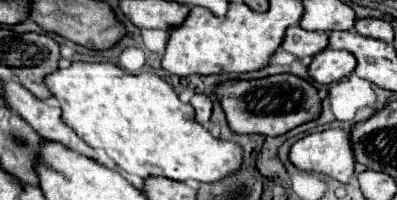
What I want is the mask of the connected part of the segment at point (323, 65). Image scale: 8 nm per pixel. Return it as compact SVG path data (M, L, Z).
M325 49L313 57L309 75L319 83L333 83L333 81L339 81L339 79L351 75L355 71L355 65L357 65L357 61L355 61L353 53L349 53L345 49L341 49L341 51Z

